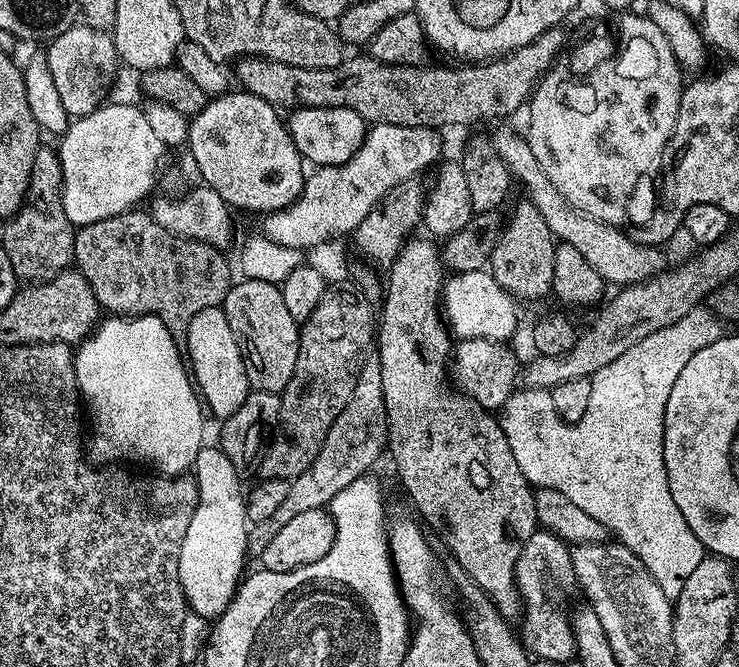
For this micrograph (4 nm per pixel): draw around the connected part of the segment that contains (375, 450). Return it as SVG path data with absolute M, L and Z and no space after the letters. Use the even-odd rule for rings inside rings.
M369 362L358 378L358 386L354 386L354 394L350 402L334 418L326 438L322 442L322 450L318 450L318 458L292 479L290 494L282 502L282 507L270 514L270 518L262 518L251 525L248 533L248 550L253 557L260 557L270 546L270 542L298 514L305 510L327 509L332 500L350 486L360 476L367 476L373 471L376 459L385 455L388 442L388 413L384 409L384 382L379 363Z

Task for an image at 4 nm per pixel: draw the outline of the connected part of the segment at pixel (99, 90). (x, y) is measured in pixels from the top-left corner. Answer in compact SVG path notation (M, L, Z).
M82 22L56 36L48 48L52 54L50 67L54 84L60 88L62 102L68 105L69 115L79 118L101 107L107 101L106 96L120 67L113 35L105 29Z

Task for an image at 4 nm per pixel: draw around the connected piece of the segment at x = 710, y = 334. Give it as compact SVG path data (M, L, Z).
M703 307L695 308L689 316L682 318L682 322L674 322L674 326L666 326L662 330L654 330L654 334L642 338L642 342L630 346L630 350L626 350L626 354L621 354L620 357L614 358L614 362L610 362L610 366L602 366L602 370L598 370L595 376L591 377L593 394L590 397L589 409L586 410L585 416L576 423L568 423L560 416L559 410L555 408L552 393L547 388L527 387L523 390L524 392L520 392L521 390L513 391L512 396L504 403L502 409L502 423L506 438L510 442L510 450L514 450L514 459L518 462L518 466L529 484L540 490L553 489L561 491L579 509L586 511L594 519L603 521L605 527L611 530L614 536L616 534L615 539L617 541L625 544L630 550L634 550L634 554L638 554L638 558L646 561L648 569L655 576L657 582L663 586L664 591L672 598L680 593L684 580L690 578L690 574L694 574L694 569L698 567L698 562L702 562L706 555L704 543L696 537L694 530L688 525L672 493L672 486L668 481L668 463L664 460L664 415L666 414L666 402L670 402L670 392L674 390L674 382L678 382L678 374L682 374L682 369L686 367L686 362L690 362L690 358L694 358L694 354L698 350L702 350L702 346L710 346L710 342L720 339L722 335L719 318L712 312L704 311Z

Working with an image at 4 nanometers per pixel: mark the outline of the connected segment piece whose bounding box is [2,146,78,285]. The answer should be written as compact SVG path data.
M41 146L34 158L31 186L28 198L15 216L7 221L8 237L2 246L14 262L14 270L21 281L29 285L53 280L60 272L67 272L76 259L77 225L72 224L64 209L64 175L60 165L60 154L55 147Z

